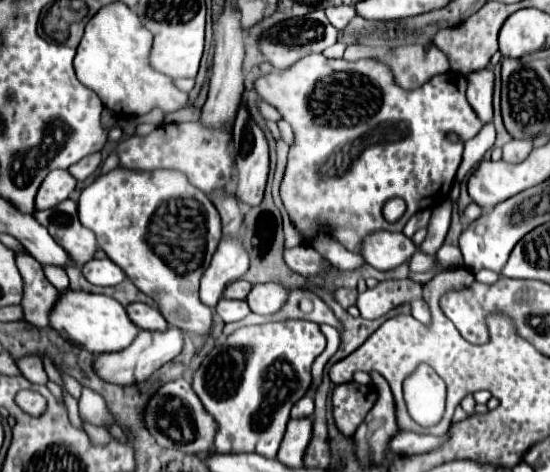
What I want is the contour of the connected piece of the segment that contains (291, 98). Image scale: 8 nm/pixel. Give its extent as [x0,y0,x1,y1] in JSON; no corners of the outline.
[255,54,483,252]

